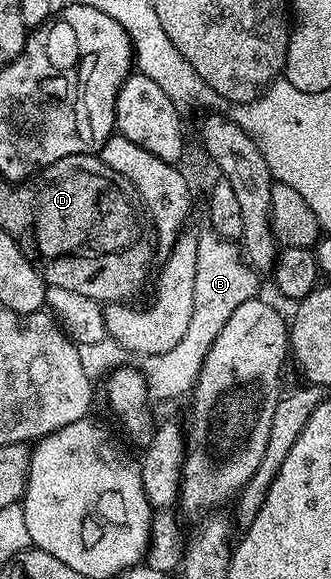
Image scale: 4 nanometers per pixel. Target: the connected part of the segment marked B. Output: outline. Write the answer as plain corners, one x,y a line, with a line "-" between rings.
211,231
198,235
194,304
186,334
170,351
145,356
140,363
151,400
172,399
193,390
207,349
211,347
228,317
232,317
232,313
236,313
236,309
240,309
244,301
259,294
257,278
259,276
252,270
249,262
244,261
243,252
237,242
222,239

